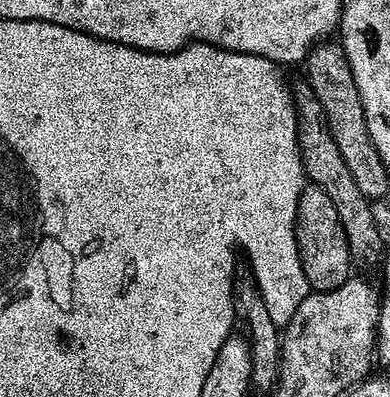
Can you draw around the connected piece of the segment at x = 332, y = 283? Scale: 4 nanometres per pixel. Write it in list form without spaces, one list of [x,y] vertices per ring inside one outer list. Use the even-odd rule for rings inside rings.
[[[307,184],[298,200],[296,243],[304,275],[313,292],[327,293],[351,280],[350,248],[344,235],[344,227],[340,223],[340,215],[336,215],[336,206],[332,203],[332,199],[328,199],[328,195],[324,195],[319,185]]]

